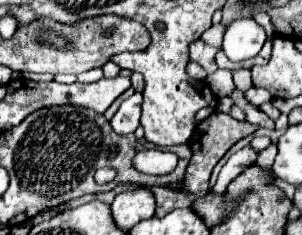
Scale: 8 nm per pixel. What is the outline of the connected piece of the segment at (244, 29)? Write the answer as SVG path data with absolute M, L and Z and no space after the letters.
M240 18L226 28L222 50L230 60L242 62L246 58L254 58L262 50L264 42L266 42L264 28L256 24L252 18Z

